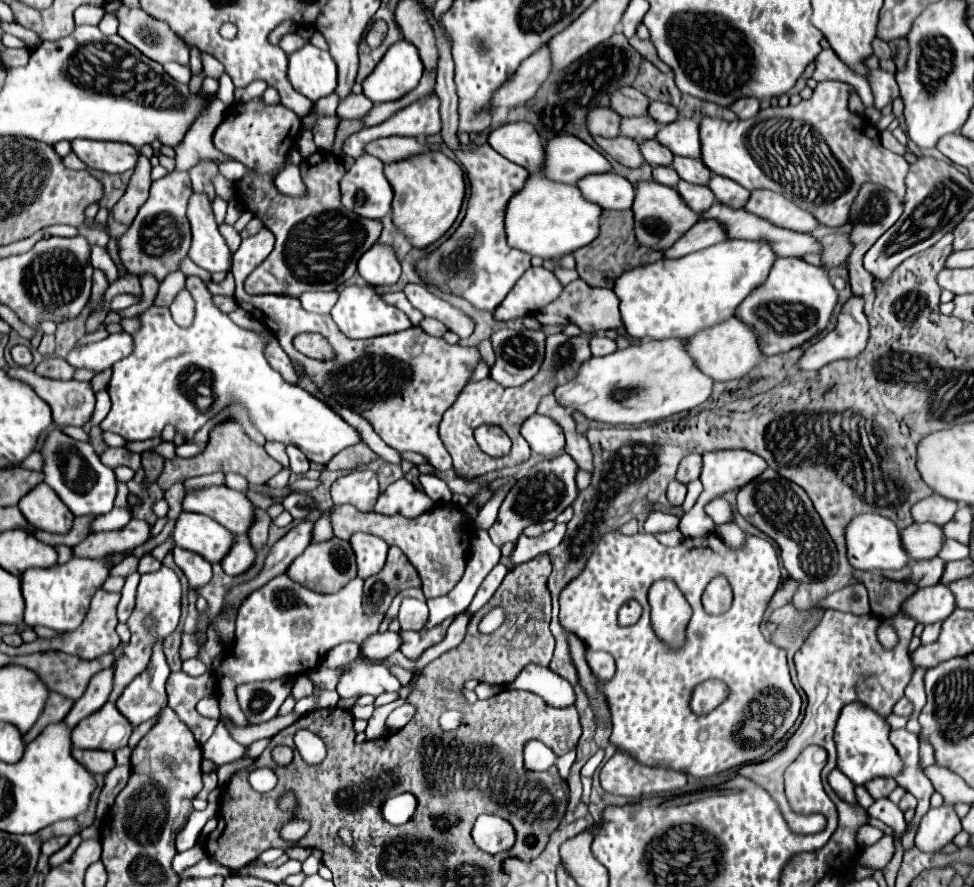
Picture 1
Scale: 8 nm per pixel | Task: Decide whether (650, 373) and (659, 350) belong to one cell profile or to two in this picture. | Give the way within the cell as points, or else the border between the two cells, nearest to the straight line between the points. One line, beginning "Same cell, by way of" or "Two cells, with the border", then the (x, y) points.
Same cell, by way of (647, 361)

